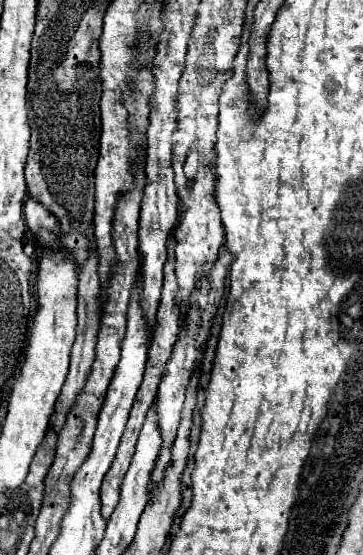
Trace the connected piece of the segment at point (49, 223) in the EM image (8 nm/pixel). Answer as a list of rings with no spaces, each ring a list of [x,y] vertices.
[[[33,197],[25,199],[25,203],[23,203],[23,215],[25,215],[25,221],[27,221],[28,232],[33,235],[35,241],[37,241],[37,233],[41,229],[47,229],[47,231],[51,231],[57,237],[61,237],[61,234],[63,234],[57,217],[53,213],[49,213]]]

